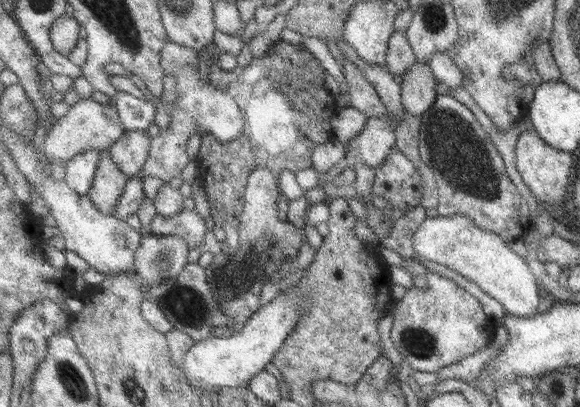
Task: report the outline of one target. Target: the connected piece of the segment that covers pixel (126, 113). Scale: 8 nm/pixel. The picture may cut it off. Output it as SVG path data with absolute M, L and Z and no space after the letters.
M119 91L115 95L115 107L118 109L119 120L125 126L126 132L146 132L155 125L155 107L153 103Z

